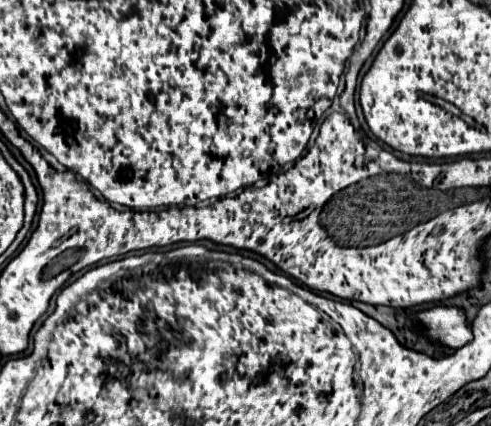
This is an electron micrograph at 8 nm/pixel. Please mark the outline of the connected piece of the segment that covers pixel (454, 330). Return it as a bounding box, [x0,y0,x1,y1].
[415,307,473,349]

